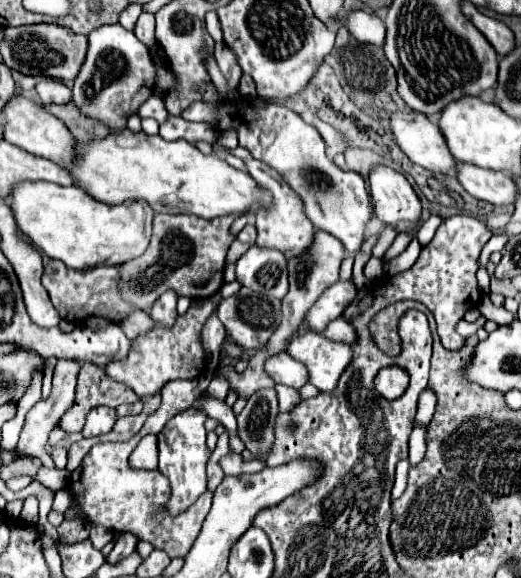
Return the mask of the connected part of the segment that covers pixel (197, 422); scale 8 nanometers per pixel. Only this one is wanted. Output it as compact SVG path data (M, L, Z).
M188 409L176 417L172 417L164 431L158 433L158 449L160 449L160 473L168 477L172 487L172 497L168 501L168 511L172 515L178 515L186 511L198 497L207 490L206 466L212 451L206 447L206 429L204 429L206 415Z

